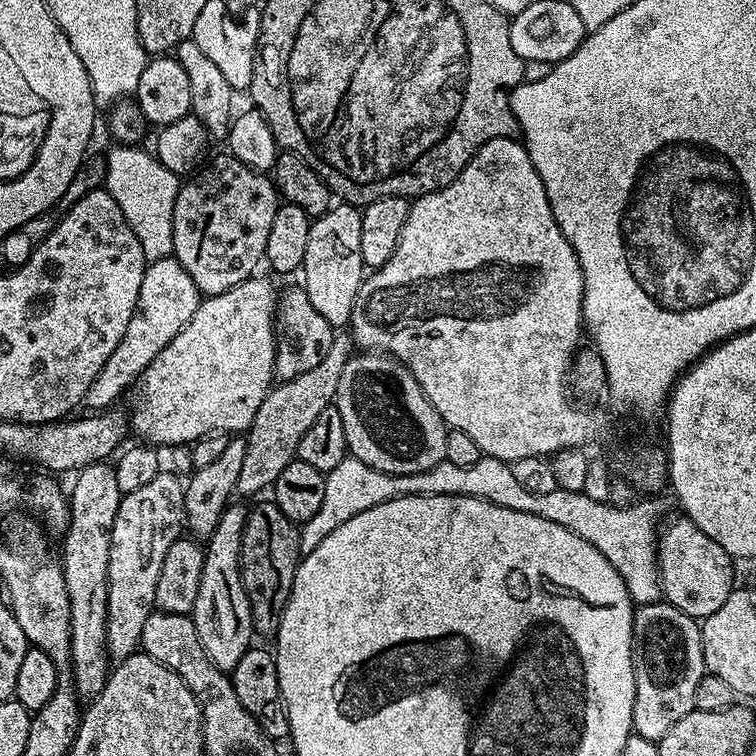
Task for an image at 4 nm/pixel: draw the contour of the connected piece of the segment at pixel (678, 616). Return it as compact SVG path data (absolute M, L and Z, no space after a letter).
M641 604L632 613L634 661L634 710L632 731L658 742L670 734L670 726L694 710L694 689L706 674L700 624L673 604Z

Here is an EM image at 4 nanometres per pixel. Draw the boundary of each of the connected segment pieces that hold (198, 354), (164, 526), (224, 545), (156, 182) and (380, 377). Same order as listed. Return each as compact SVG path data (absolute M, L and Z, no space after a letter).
M261 274L253 275L251 278L242 281L238 286L234 286L230 290L226 290L217 296L205 296L200 301L198 310L194 310L194 318L190 318L190 322L186 322L186 326L182 326L182 330L178 330L178 334L174 334L174 338L166 346L166 350L162 350L162 354L158 354L158 358L154 358L154 362L150 362L148 369L140 375L136 380L134 387L131 389L132 394L132 412L130 411L130 428L133 433L137 432L141 441L147 442L152 446L171 446L174 444L193 445L196 441L208 436L211 432L227 432L229 434L247 433L251 424L254 422L258 408L262 405L262 400L274 387L274 358L276 357L276 330L274 321L276 318L276 310L278 307L278 288L275 288L266 277Z
M161 470L146 486L121 495L110 534L106 594L106 642L113 661L133 656L140 648L142 626L146 626L146 618L156 608L154 586L158 586L162 558L166 558L172 543L181 539L184 527L184 484L177 473Z
M229 503L224 509L214 534L208 536L204 549L202 578L198 586L198 598L190 614L198 630L202 650L206 650L206 658L210 658L214 666L218 666L227 673L231 673L232 668L238 666L242 654L246 654L246 650L254 644L252 611L240 577L240 547L245 515L245 505Z
M116 144L104 156L106 174L104 175L103 187L118 202L118 210L122 210L122 218L134 230L134 238L138 238L138 243L142 246L142 254L145 261L161 260L172 255L174 246L174 202L180 193L182 183L181 177L174 175L162 162L156 159L151 151L143 152L143 147L131 144Z
M360 350L349 358L346 366L342 369L342 376L338 381L334 406L338 410L338 414L342 414L342 430L346 430L346 442L348 443L349 453L354 458L358 458L358 462L366 462L366 466L370 466L374 470L382 470L386 474L394 474L395 476L418 474L419 472L425 472L434 466L438 466L445 460L446 438L450 431L448 425L444 423L444 419L438 414L438 410L434 410L430 398L426 398L422 386L418 386L418 382L414 378L414 374L410 374L410 370L404 366L402 361L396 360L388 355L387 352Z

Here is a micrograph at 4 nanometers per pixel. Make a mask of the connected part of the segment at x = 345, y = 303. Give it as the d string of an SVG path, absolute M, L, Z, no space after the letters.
M347 202L333 203L327 212L315 217L306 241L306 258L302 269L302 287L314 310L330 322L333 330L345 327L352 319L358 290L364 285L366 269L362 262L361 209Z

